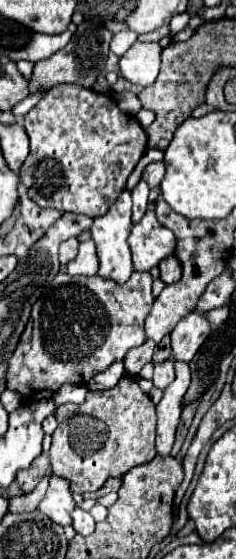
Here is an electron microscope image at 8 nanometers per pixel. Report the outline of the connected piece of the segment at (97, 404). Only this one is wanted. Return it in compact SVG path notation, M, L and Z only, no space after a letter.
M133 377L121 381L107 391L89 391L81 405L65 403L55 411L59 427L53 433L49 451L51 471L71 483L73 493L97 491L109 477L121 477L129 469L151 461L155 451L155 405L143 393Z

